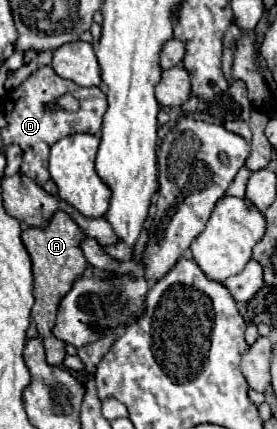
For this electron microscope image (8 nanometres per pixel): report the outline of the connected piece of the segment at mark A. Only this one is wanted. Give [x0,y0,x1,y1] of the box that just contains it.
[22,210,86,366]

